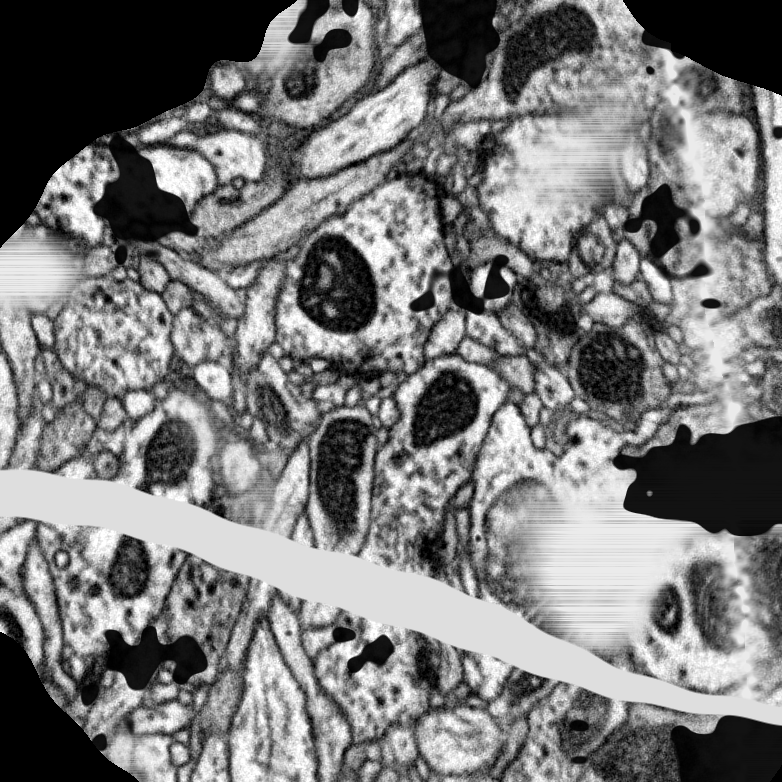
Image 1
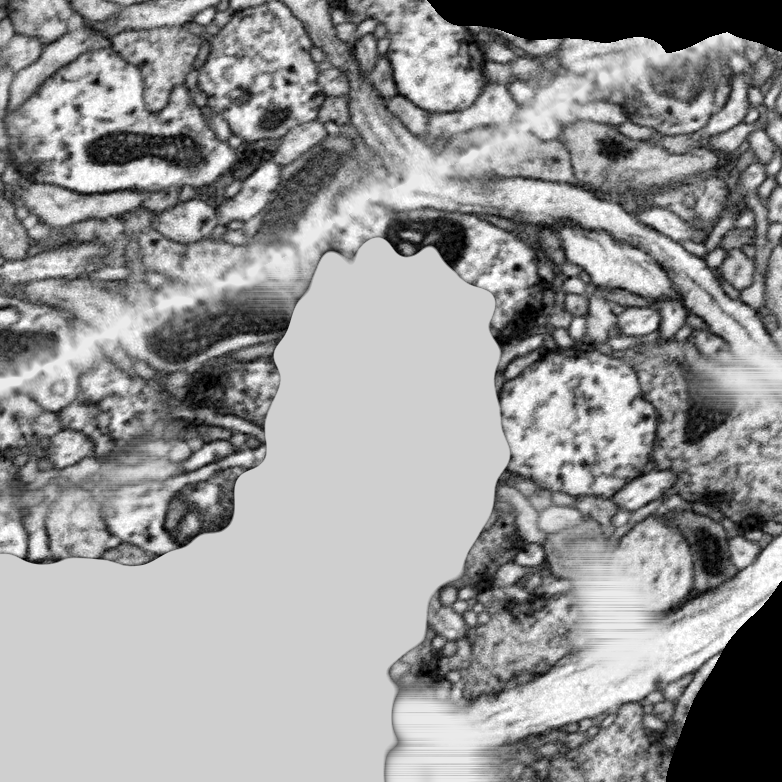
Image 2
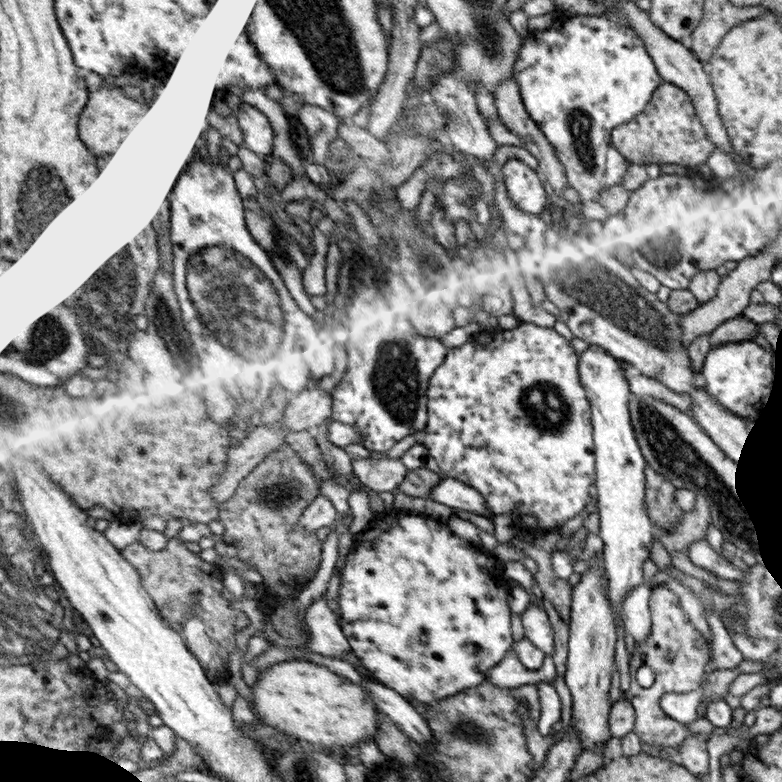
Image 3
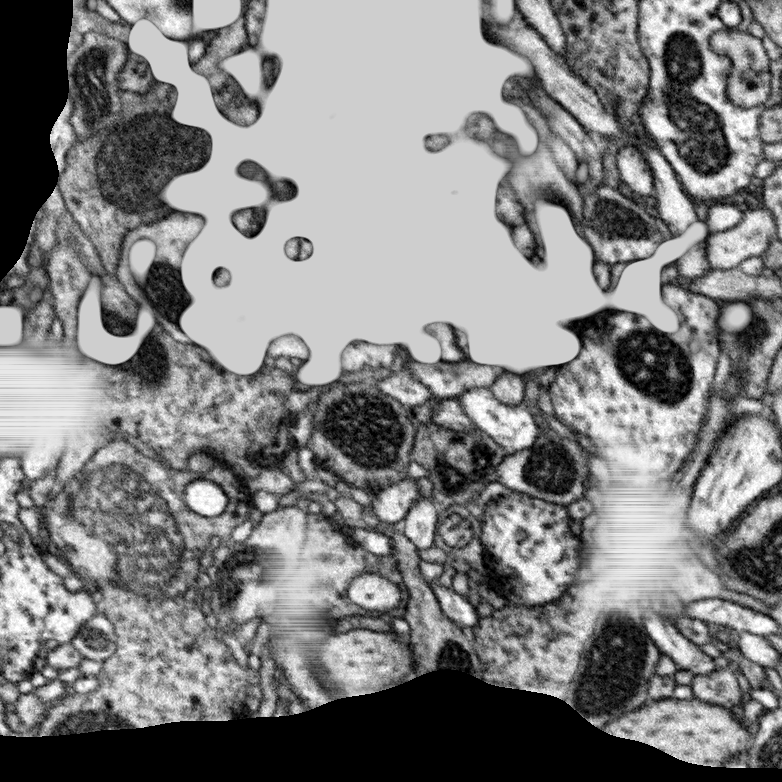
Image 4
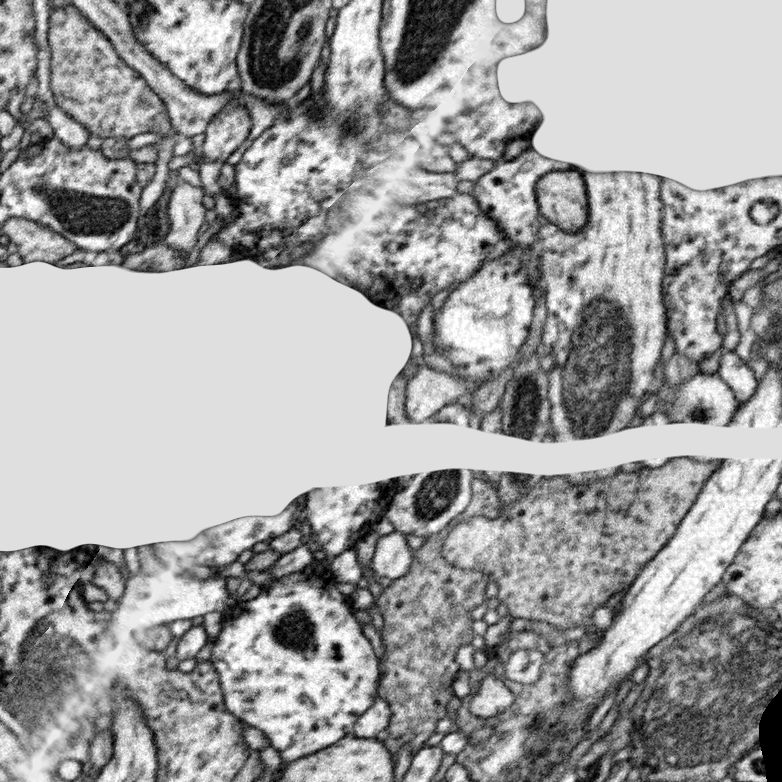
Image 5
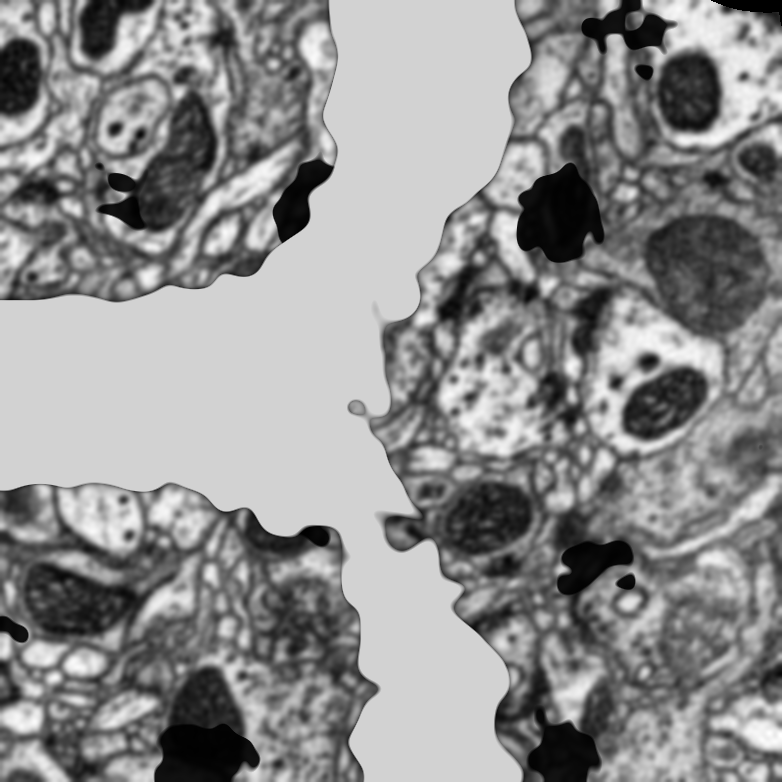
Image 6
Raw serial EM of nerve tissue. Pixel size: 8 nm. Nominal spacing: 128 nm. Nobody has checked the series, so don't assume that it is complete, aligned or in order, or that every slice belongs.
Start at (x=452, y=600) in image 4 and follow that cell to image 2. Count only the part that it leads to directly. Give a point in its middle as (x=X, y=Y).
(x=631, y=496)

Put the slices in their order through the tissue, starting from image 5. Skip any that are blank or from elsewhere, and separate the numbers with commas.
5, 3, 2, 1, 4, 6

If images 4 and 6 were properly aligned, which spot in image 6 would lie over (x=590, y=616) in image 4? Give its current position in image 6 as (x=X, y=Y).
(x=234, y=672)

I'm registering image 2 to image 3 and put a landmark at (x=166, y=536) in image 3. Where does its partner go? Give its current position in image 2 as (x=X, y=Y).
(x=461, y=646)

